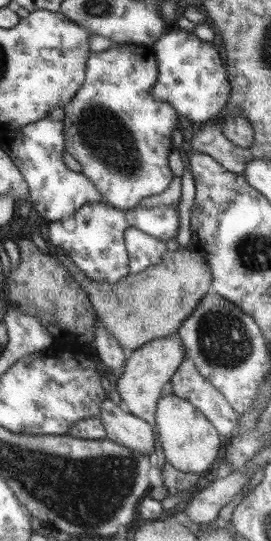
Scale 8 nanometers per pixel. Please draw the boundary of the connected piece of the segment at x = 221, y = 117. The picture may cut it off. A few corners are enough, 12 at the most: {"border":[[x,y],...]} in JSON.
{"border":[[171,26],[151,46],[150,92],[185,124],[218,123],[240,147],[252,124],[230,106],[219,45]]}

